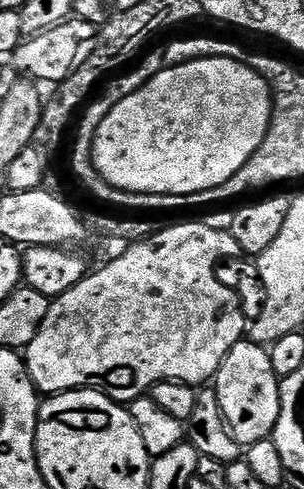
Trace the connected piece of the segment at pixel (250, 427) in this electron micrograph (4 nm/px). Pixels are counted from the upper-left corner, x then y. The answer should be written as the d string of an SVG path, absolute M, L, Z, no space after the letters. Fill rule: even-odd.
M244 340L225 356L213 379L213 389L231 434L246 448L271 438L281 412L280 379L273 372L271 355L260 343Z

